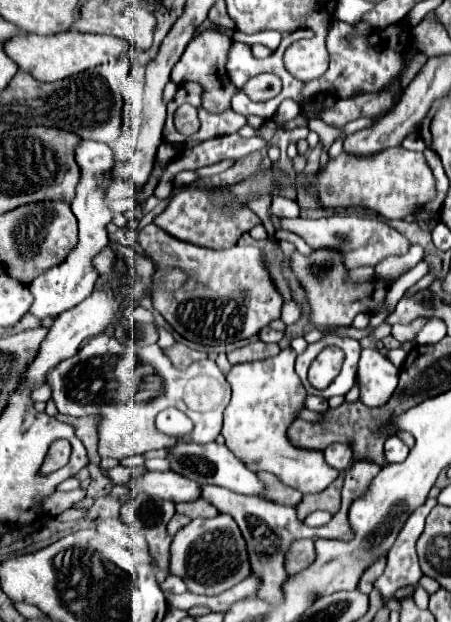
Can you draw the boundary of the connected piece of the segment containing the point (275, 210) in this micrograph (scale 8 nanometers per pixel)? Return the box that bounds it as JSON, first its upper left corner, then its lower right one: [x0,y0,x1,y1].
[268,195,300,219]

